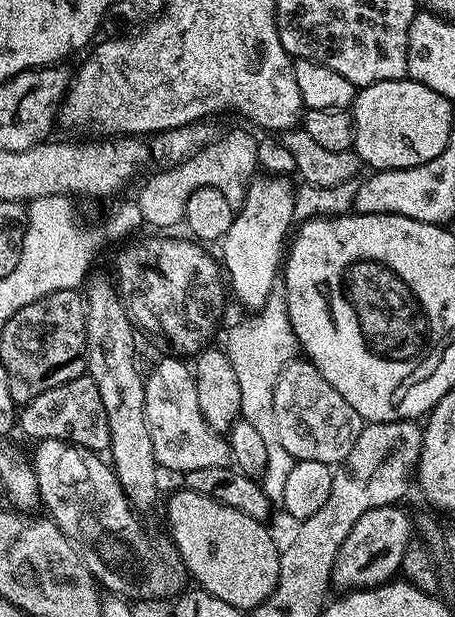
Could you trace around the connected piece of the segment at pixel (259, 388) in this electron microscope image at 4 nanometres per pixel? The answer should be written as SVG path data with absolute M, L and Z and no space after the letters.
M283 298L269 299L268 304L259 308L255 315L258 316L252 322L240 323L229 333L226 350L230 365L234 365L234 373L238 376L238 390L242 393L241 416L250 421L254 429L258 429L265 442L267 467L260 476L262 491L271 504L280 505L284 502L287 478L296 460L283 448L278 436L278 425L274 425L274 389L280 370L297 358L298 344Z

